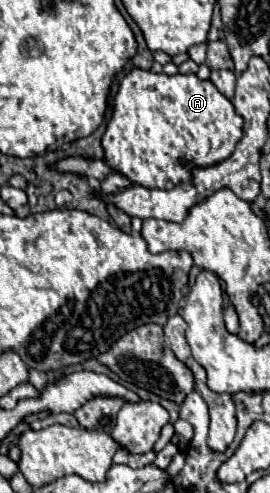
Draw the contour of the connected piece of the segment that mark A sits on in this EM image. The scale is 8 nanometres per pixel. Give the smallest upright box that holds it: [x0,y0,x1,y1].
[103,69,243,189]

